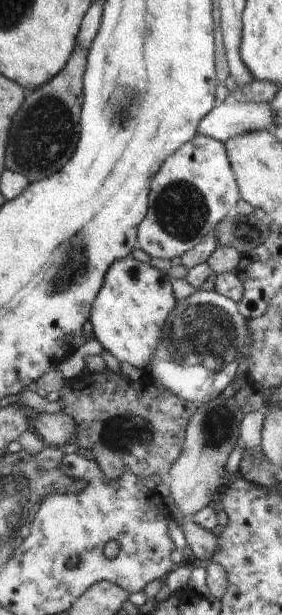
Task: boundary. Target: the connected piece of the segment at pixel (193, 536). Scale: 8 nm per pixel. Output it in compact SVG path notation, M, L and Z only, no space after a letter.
M188 519L182 522L180 529L184 533L190 551L194 554L195 563L202 564L213 559L219 545L217 531L208 531Z

